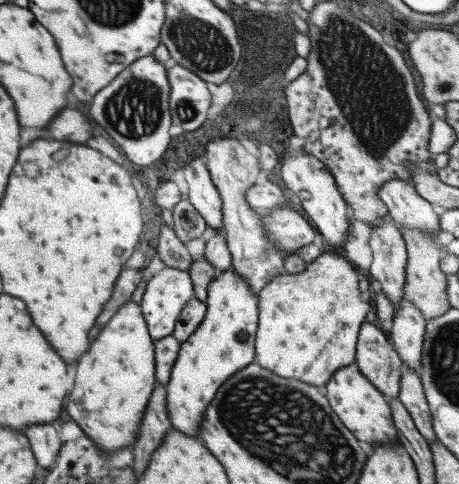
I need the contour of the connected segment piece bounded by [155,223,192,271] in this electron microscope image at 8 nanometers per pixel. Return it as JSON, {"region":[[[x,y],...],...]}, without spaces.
{"region":[[[164,223],[161,225],[155,248],[157,256],[165,267],[185,271],[190,269],[192,260],[187,253],[187,249],[177,239],[174,231]]]}

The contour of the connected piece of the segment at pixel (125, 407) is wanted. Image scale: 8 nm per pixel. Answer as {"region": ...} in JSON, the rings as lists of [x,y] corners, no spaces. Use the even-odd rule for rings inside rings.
{"region":[[[131,299],[103,326],[75,364],[75,384],[65,410],[96,450],[111,455],[133,446],[154,383],[154,344],[139,304]]]}

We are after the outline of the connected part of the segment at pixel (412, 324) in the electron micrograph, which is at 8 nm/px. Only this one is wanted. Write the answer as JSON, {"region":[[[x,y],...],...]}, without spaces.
{"region":[[[401,298],[399,308],[393,312],[391,328],[386,333],[403,366],[409,370],[419,372],[425,324],[423,314],[411,302]]]}

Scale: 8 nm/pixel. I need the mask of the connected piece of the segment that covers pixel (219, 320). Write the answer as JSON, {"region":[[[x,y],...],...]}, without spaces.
{"region":[[[233,270],[220,272],[207,284],[206,311],[199,326],[181,342],[169,380],[165,385],[165,410],[171,428],[197,436],[207,404],[217,388],[237,370],[254,362],[254,336],[257,330],[258,294],[253,294],[247,282]]]}

